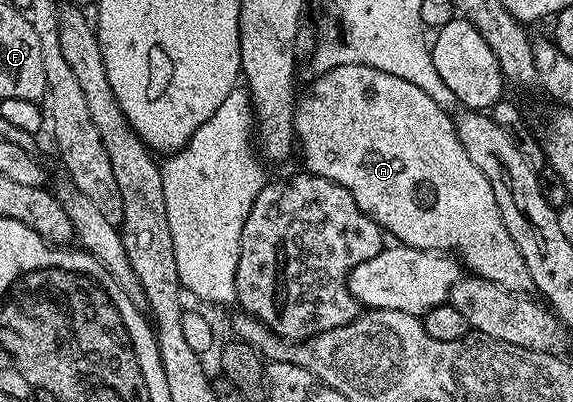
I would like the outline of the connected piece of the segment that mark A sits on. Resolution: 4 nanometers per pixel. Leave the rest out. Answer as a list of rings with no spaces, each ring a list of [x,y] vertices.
[[[345,64],[335,66],[329,72],[318,75],[314,79],[316,82],[307,91],[298,95],[295,103],[295,141],[297,143],[297,154],[303,157],[306,173],[316,174],[325,180],[333,180],[333,184],[341,184],[357,200],[357,208],[365,212],[376,224],[388,235],[391,234],[396,243],[421,248],[422,250],[442,250],[450,252],[458,258],[464,267],[467,266],[472,275],[476,278],[484,278],[493,284],[497,284],[506,290],[512,290],[518,294],[528,293],[532,289],[529,267],[525,265],[525,256],[517,248],[513,236],[509,236],[509,228],[505,228],[505,220],[501,216],[501,208],[497,208],[497,196],[493,196],[493,184],[469,160],[465,148],[461,148],[461,140],[455,131],[456,119],[448,111],[437,106],[437,102],[432,97],[427,96],[416,84],[409,84],[406,80],[401,80],[401,76],[390,75],[389,72],[381,72],[372,66],[362,66],[361,64]]]

